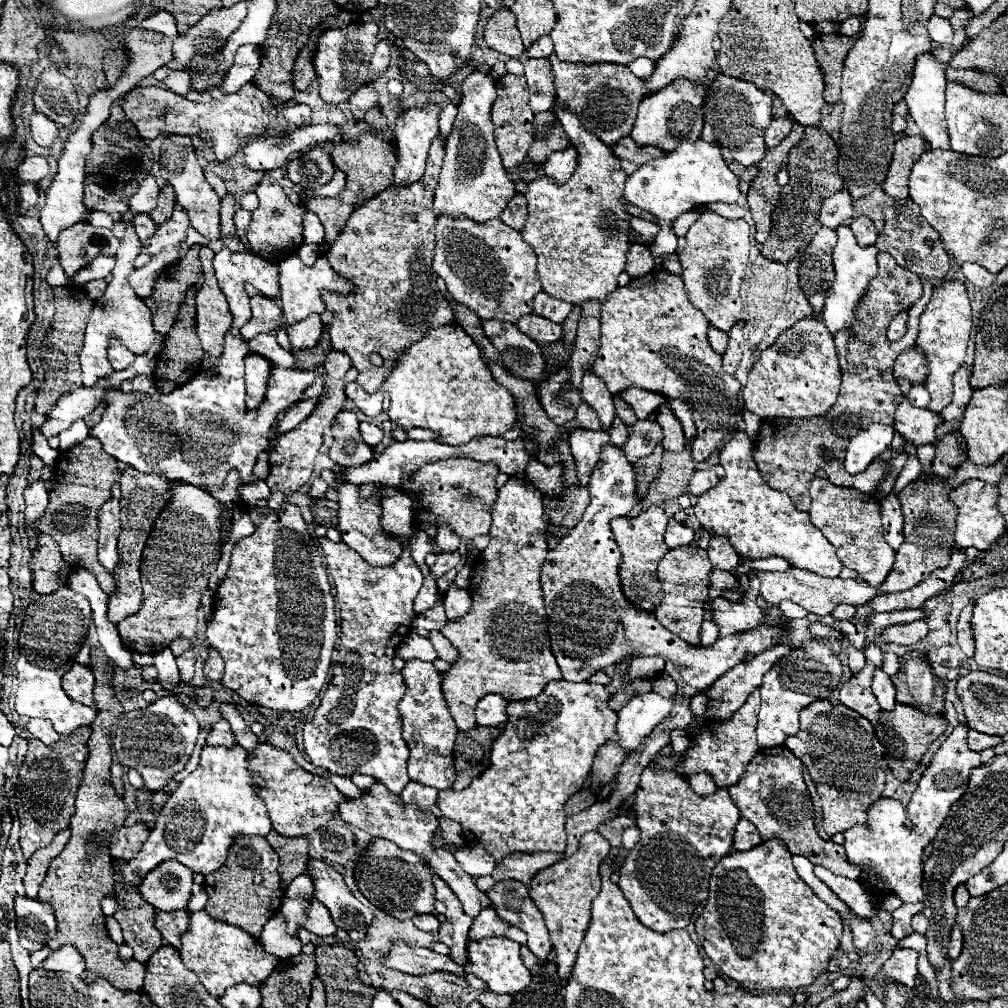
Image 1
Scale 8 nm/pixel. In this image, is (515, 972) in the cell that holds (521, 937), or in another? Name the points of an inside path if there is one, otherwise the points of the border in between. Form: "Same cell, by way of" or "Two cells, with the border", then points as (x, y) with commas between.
Two cells, with the border (468, 948), (480, 940), (498, 936), (505, 936), (505, 938), (520, 944), (521, 947)

